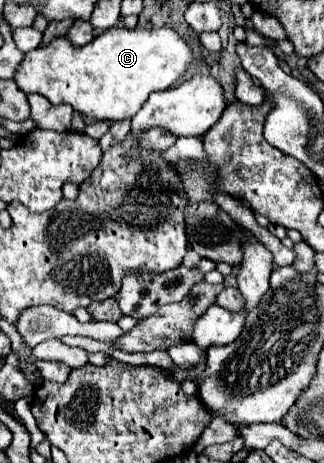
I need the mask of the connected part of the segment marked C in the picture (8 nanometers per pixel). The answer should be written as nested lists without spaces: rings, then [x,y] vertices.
[[[110,28],[86,46],[72,46],[68,38],[56,38],[46,48],[26,54],[16,70],[16,84],[26,92],[38,92],[52,104],[70,104],[96,120],[132,120],[152,92],[168,90],[194,62],[190,44],[172,28]]]

